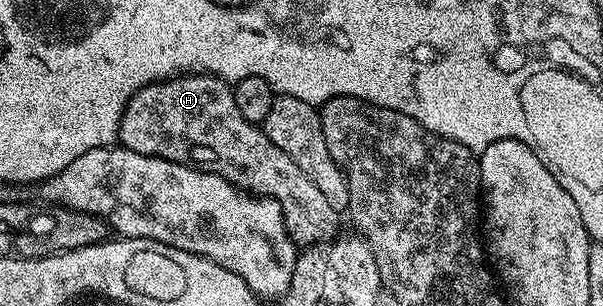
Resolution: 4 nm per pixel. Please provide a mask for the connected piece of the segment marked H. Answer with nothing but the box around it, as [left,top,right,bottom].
[118,74,339,246]

